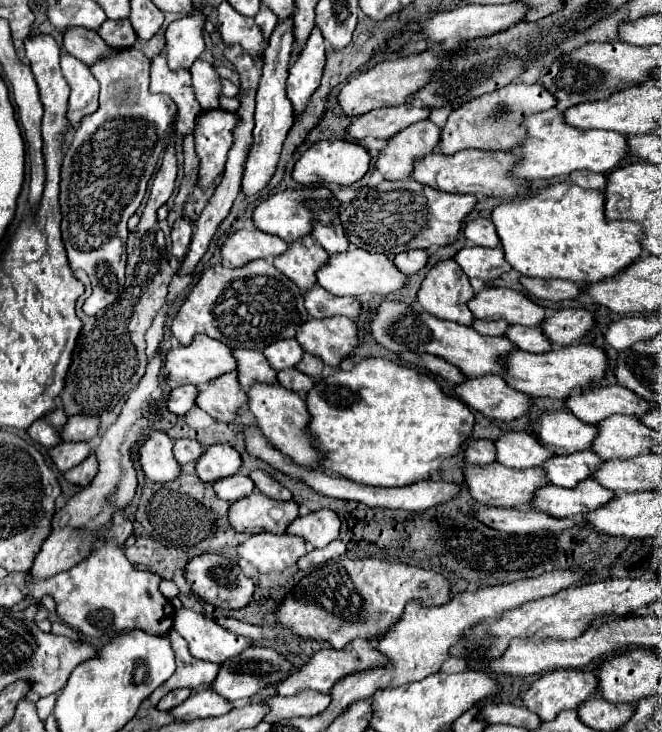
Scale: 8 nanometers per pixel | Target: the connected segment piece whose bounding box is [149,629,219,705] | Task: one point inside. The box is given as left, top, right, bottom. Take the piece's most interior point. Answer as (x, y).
(191, 673)

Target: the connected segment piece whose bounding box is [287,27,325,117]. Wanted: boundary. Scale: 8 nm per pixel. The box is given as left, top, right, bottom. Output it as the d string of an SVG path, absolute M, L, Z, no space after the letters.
M315 27L311 33L311 39L307 39L303 51L299 57L295 57L293 65L289 67L289 79L287 79L287 99L291 101L295 109L295 117L303 115L303 109L307 107L307 101L311 99L311 93L319 87L321 75L325 65L325 41L319 29Z

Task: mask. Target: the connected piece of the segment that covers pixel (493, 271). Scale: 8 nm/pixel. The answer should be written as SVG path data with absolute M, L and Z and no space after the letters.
M465 247L457 253L455 261L469 275L469 279L481 279L485 283L511 271L511 265L505 261L501 247Z

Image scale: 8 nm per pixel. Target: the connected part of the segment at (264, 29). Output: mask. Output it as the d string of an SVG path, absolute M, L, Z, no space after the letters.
M261 5L261 11L257 13L257 25L261 29L261 33L265 35L265 39L271 37L275 25L277 25L277 19L275 19L275 13L271 13L271 9L267 9L265 5Z

